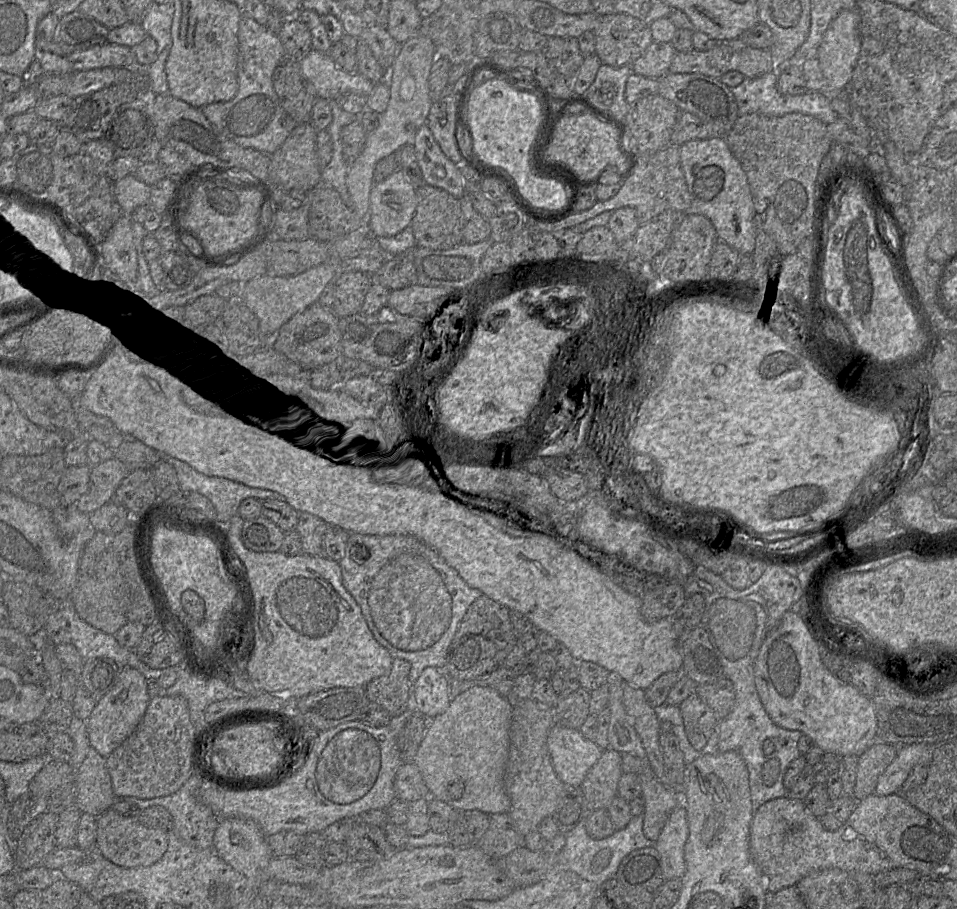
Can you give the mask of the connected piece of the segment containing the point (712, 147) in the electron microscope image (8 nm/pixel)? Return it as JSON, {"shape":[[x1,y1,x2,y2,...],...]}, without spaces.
{"shape":[[725,137,691,140,679,147,682,172,691,195,691,210,705,216,713,225,718,240,740,255,751,255,755,247,756,229,753,225,754,204,747,176,739,161,730,151]]}

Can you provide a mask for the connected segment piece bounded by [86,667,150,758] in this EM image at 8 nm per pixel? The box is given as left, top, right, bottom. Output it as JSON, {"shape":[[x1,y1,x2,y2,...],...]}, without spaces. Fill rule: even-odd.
{"shape":[[123,667,112,689,97,700,86,721,88,741,100,755,107,758,137,728,150,702,149,682,137,669]]}

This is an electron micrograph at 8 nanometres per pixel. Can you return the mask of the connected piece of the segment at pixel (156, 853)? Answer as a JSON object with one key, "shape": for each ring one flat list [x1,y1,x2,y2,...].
{"shape":[[112,807,97,818,95,846,111,863,125,868,148,867,158,862,168,847,167,831,148,828,136,817,124,816]]}

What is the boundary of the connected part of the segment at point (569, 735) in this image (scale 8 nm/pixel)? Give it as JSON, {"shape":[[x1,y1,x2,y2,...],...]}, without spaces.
{"shape":[[554,724,547,736,547,747,553,768,565,785,580,787,603,750,586,739,579,729]]}

